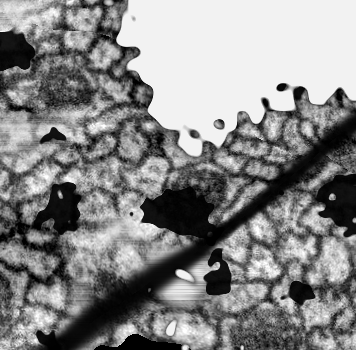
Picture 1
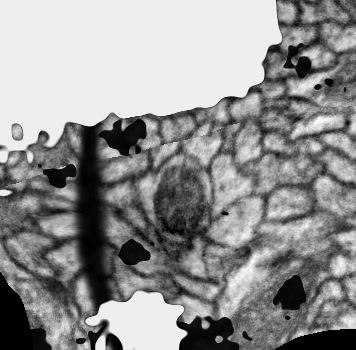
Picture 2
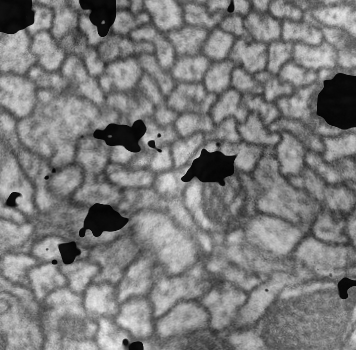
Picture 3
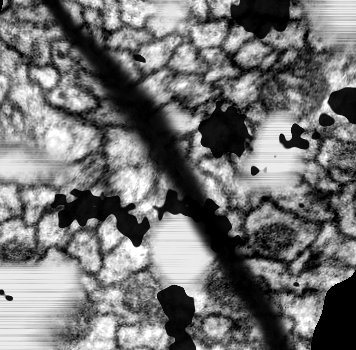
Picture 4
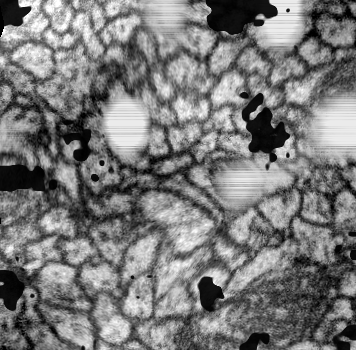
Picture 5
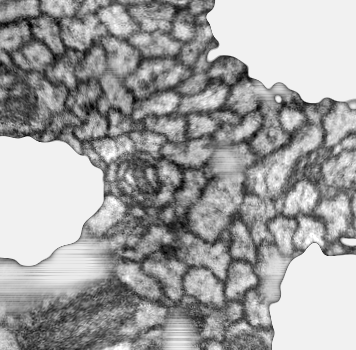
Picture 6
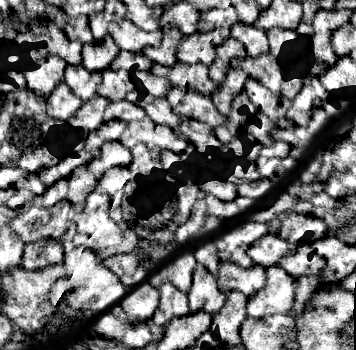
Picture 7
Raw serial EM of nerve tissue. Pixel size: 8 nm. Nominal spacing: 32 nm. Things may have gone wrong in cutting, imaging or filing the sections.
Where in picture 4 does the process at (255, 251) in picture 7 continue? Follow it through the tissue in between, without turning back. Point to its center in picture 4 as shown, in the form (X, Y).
(37, 200)

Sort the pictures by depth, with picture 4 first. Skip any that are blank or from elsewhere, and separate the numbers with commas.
4, 6, 3, 5, 2, 1, 7

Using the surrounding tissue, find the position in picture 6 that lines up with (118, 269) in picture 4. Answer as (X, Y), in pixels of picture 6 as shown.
(209, 296)

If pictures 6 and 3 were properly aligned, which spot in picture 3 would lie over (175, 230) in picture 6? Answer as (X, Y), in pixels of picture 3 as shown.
(205, 259)

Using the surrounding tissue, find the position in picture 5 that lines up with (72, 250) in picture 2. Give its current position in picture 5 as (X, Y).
(49, 244)

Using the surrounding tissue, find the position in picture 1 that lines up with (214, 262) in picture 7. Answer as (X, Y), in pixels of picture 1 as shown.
(270, 236)

